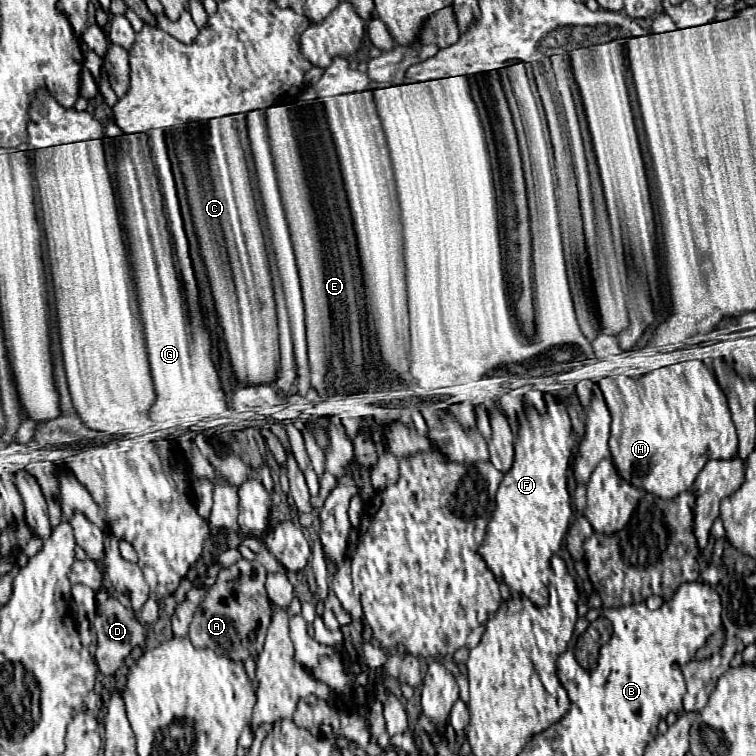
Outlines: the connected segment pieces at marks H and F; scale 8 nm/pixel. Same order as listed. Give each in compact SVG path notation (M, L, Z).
M703 361L675 363L655 369L639 379L619 375L615 377L615 385L603 385L603 393L613 419L609 437L613 463L627 483L639 489L643 487L647 493L653 493L661 499L673 499L693 487L695 477L709 459L731 459L737 453L737 433L725 393Z
M527 405L525 419L519 427L515 441L513 467L503 475L497 489L495 511L487 523L479 555L491 569L491 573L521 597L533 601L533 605L547 605L549 601L549 577L551 555L559 551L561 541L569 529L571 499L567 491L567 469L573 449L573 431L567 413L563 411L563 423L545 421L543 415Z

